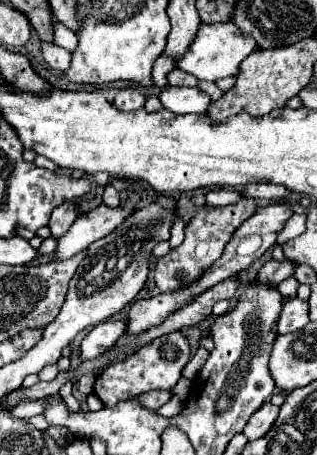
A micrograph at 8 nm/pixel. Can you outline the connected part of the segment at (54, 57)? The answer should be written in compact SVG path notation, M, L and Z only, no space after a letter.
M41 45L41 49L43 49L45 61L47 61L53 69L65 73L65 71L71 67L71 53L67 53L65 49L61 49L61 47L57 47L57 45Z

